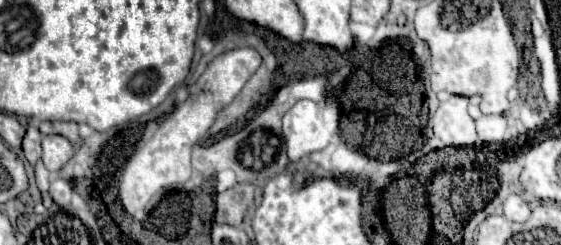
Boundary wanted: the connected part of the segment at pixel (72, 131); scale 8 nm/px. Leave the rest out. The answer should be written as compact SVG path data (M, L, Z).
M41 122L39 130L43 132L59 132L65 136L75 148L81 146L81 136L79 136L79 126L77 122Z

